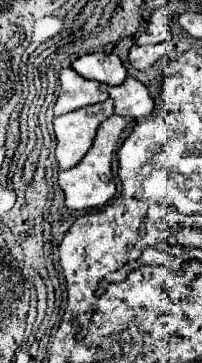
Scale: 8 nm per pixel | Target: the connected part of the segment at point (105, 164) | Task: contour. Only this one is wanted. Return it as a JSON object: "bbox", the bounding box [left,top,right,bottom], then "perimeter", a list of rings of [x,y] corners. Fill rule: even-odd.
{"bbox":[59,115,129,211],"perimeter":[[[111,115],[109,119],[105,119],[105,123],[97,129],[97,137],[91,145],[91,149],[87,151],[87,155],[81,159],[79,165],[75,165],[73,169],[61,171],[59,173],[59,185],[65,191],[65,205],[71,211],[77,209],[95,209],[95,207],[103,207],[113,195],[115,195],[115,183],[113,183],[113,175],[111,175],[111,159],[113,159],[113,151],[115,145],[123,133],[123,129],[129,125],[129,117],[121,117],[121,115]]]}

